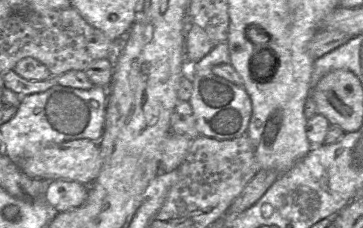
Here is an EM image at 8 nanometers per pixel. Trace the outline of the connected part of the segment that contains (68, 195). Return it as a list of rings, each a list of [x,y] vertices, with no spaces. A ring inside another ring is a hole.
[[[58,179],[46,183],[45,199],[52,211],[68,211],[81,206],[88,197],[88,185]]]

